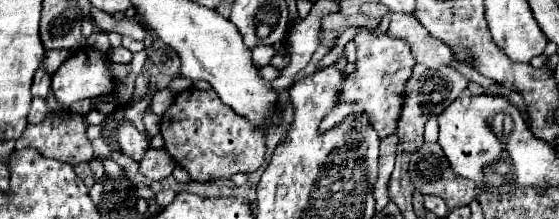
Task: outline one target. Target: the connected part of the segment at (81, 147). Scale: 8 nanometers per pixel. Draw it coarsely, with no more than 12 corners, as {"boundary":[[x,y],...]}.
{"boundary":[[52,93],[48,119],[26,125],[16,151],[78,165],[92,159],[86,119]]}

